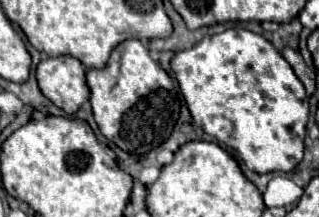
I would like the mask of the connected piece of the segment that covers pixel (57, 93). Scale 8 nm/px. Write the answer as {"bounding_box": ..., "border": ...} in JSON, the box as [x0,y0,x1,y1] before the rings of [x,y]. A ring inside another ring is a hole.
{"bounding_box":[36,55,88,115],"border":[[[72,55],[42,59],[36,67],[40,91],[64,113],[74,115],[88,99],[86,67]]]}

